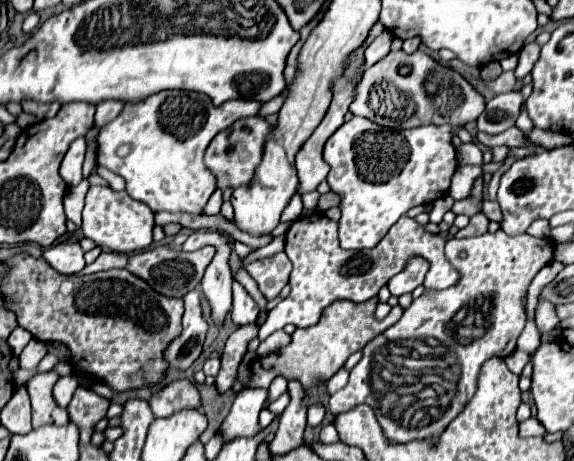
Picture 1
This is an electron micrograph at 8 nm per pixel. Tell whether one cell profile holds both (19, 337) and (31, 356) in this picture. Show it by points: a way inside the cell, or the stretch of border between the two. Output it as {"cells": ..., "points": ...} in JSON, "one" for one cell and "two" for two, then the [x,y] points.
{"cells":"two","points":[[19,356],[32,339]]}

